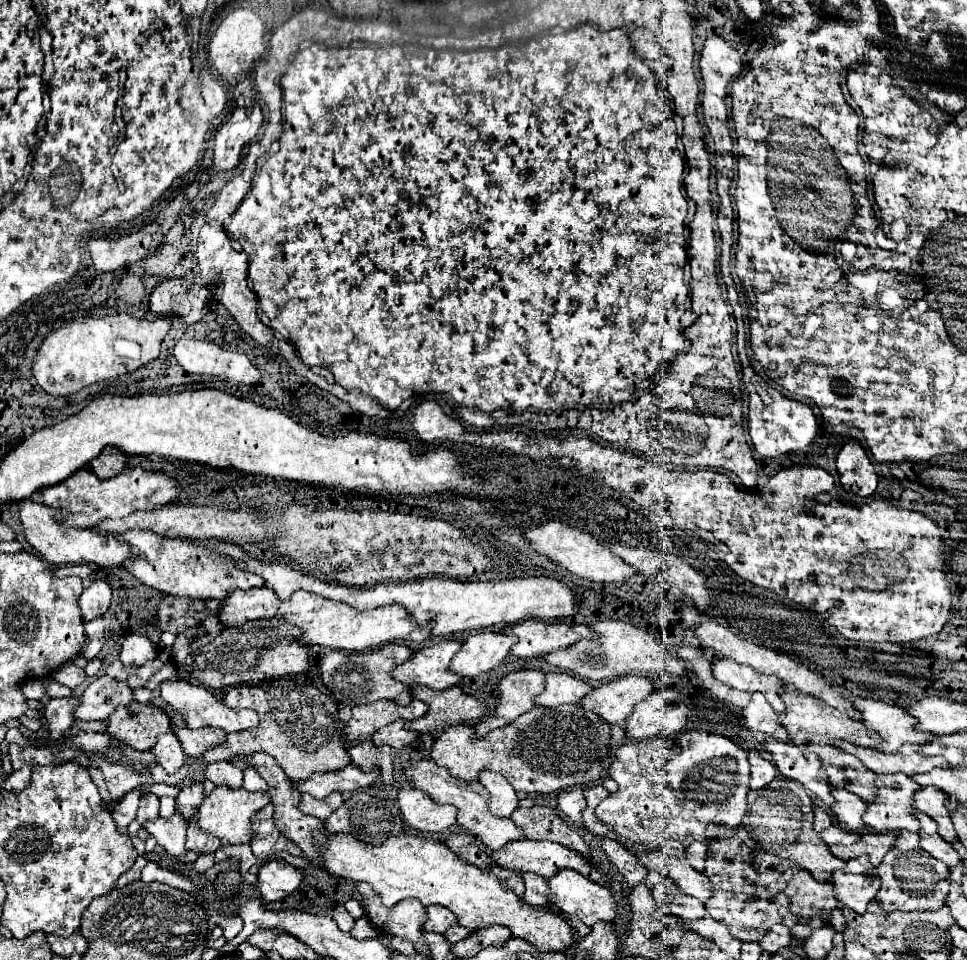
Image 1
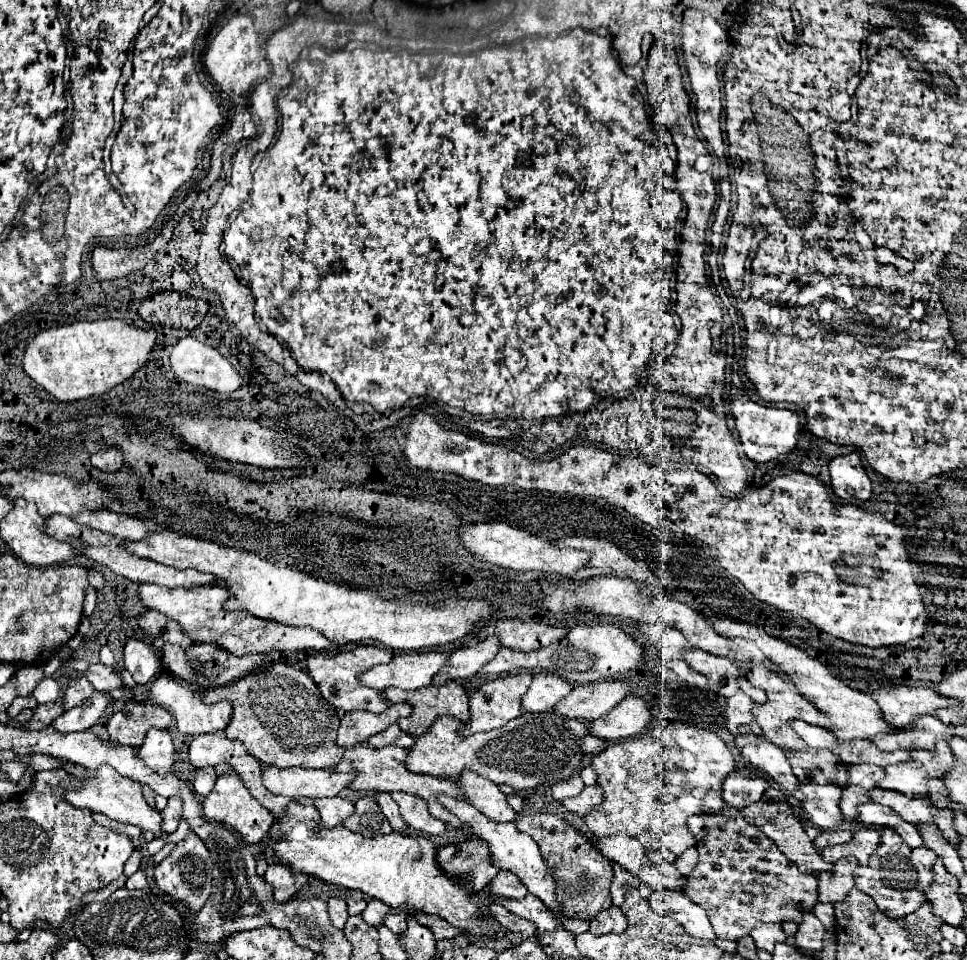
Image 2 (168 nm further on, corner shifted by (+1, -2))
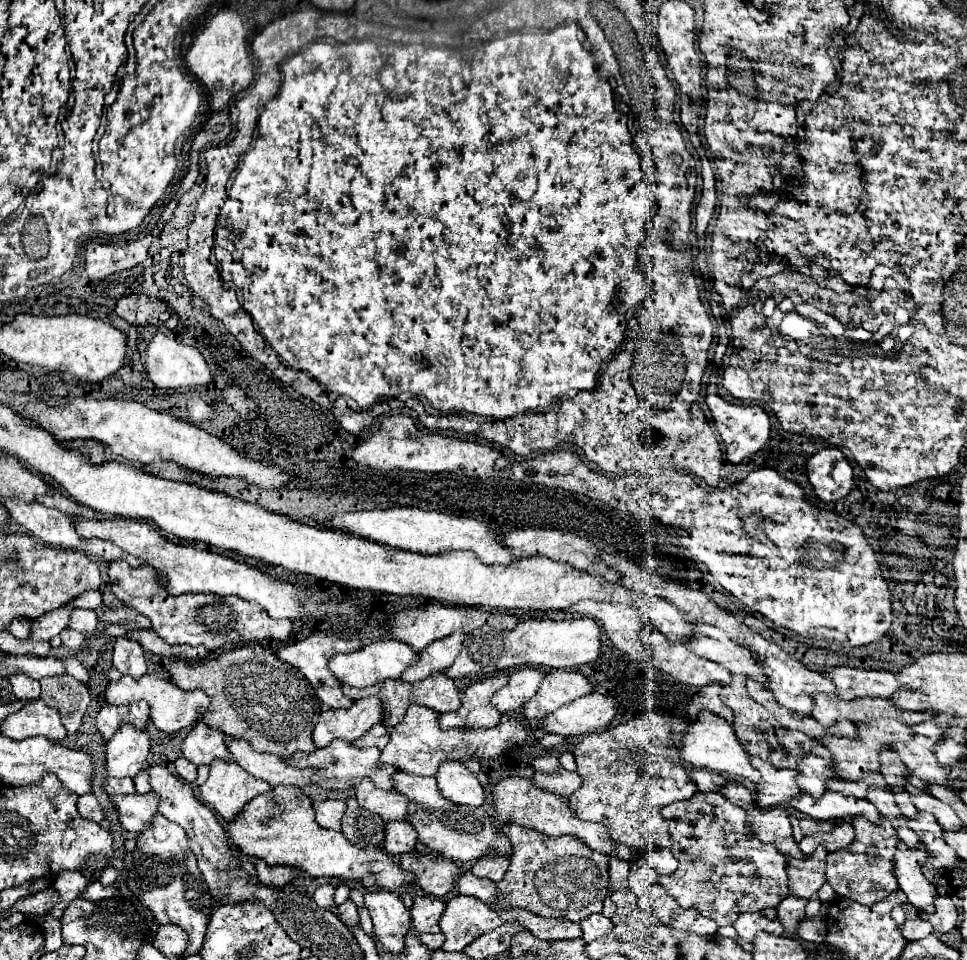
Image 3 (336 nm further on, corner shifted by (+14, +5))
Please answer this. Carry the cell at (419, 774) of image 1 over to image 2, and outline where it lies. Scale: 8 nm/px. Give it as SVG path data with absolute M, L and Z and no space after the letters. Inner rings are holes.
M355 745L351 749L345 749L345 753L343 753L341 761L337 763L335 771L345 771L345 773L357 771L357 775L355 775L355 779L349 787L355 789L355 791L361 791L361 793L405 791L405 793L411 793L411 795L419 795L421 799L425 799L429 803L429 811L431 811L433 817L445 821L449 827L453 827L457 831L469 829L469 827L465 827L465 823L461 823L461 819L457 819L449 809L445 809L445 805L439 803L439 795L449 795L449 797L455 797L459 801L465 801L467 797L463 795L459 783L451 781L451 779L439 779L439 777L433 777L433 775L411 773L409 769L405 769L407 753L409 753L407 749L393 747L393 745L387 745L387 747L381 747L381 749L375 749L375 747L369 747L369 745Z

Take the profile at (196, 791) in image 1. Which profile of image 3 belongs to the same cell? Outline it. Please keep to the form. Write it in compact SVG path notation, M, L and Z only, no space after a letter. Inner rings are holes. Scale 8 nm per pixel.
M156 792L128 794L128 796L116 794L110 796L110 800L118 810L118 820L122 828L130 832L142 832L144 828L148 828L152 816L158 812L158 802L160 802Z

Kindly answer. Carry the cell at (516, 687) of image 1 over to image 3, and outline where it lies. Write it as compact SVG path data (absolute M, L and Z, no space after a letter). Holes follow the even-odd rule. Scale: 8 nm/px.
M492 676L486 680L480 680L472 684L464 694L462 694L462 704L458 710L440 714L438 722L442 730L450 728L492 728L500 722L500 714L496 708L490 706L490 698L494 692L498 692L504 686L504 680L508 676Z

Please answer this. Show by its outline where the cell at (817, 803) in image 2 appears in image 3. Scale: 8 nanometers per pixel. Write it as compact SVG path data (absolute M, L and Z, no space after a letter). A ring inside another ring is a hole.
M750 756L752 766L762 774L762 780L756 784L758 792L758 804L762 808L772 808L782 802L788 802L800 788L796 788L796 770L788 768L776 768L768 764L766 760L760 760L758 756Z

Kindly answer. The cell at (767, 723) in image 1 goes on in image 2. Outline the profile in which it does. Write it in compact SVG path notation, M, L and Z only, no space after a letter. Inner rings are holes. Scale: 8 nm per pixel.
M737 691L735 697L729 697L727 699L727 709L725 709L725 717L727 717L727 725L729 725L729 731L733 735L739 735L739 725L745 725L749 727L753 733L757 735L763 735L763 729L757 725L753 713L751 713L751 707L755 705L755 701L745 695L743 691Z

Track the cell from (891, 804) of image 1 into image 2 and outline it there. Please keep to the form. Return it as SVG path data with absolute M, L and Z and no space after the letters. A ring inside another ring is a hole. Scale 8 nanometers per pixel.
M849 783L843 789L843 797L841 797L841 811L845 815L847 821L855 821L857 819L857 807L861 803L871 803L871 791L857 785L857 783Z

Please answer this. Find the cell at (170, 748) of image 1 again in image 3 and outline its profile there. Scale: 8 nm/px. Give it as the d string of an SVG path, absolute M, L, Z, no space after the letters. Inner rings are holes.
M124 724L106 742L106 770L112 778L134 778L144 766L150 752L150 738L146 730Z

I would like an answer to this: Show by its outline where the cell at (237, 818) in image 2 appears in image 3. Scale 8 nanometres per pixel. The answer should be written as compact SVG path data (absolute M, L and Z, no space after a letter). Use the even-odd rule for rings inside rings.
M214 760L210 764L210 776L200 786L200 800L216 810L226 822L234 820L236 814L258 794L268 792L272 786L264 780L256 780L244 772L236 762Z

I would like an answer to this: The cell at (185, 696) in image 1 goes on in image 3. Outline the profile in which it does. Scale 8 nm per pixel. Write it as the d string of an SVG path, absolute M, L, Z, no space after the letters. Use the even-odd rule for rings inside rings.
M124 674L118 682L108 682L104 688L104 700L106 704L130 704L130 702L146 700L150 706L150 720L158 730L164 732L176 732L188 728L198 720L200 708L208 708L208 696L202 690L182 690L170 680L162 680L152 674L146 674L140 680L134 680L132 676Z

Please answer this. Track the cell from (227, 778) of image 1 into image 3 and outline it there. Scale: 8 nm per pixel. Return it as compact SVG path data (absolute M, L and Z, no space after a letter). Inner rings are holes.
M180 756L176 762L174 762L174 766L176 766L176 772L178 772L178 776L184 780L184 782L194 782L196 780L196 766L190 762L190 760L186 760L184 756Z

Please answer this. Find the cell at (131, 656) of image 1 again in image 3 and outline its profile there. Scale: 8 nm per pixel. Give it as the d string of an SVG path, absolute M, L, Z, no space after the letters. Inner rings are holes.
M118 638L114 644L114 668L122 674L130 674L136 680L146 674L146 658L140 644L128 638Z

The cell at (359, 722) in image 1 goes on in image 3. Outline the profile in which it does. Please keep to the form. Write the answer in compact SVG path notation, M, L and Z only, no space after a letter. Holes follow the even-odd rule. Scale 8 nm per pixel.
M374 696L354 702L348 710L326 710L312 732L312 740L318 748L324 748L334 738L354 742L364 736L376 722L382 720L382 704Z

